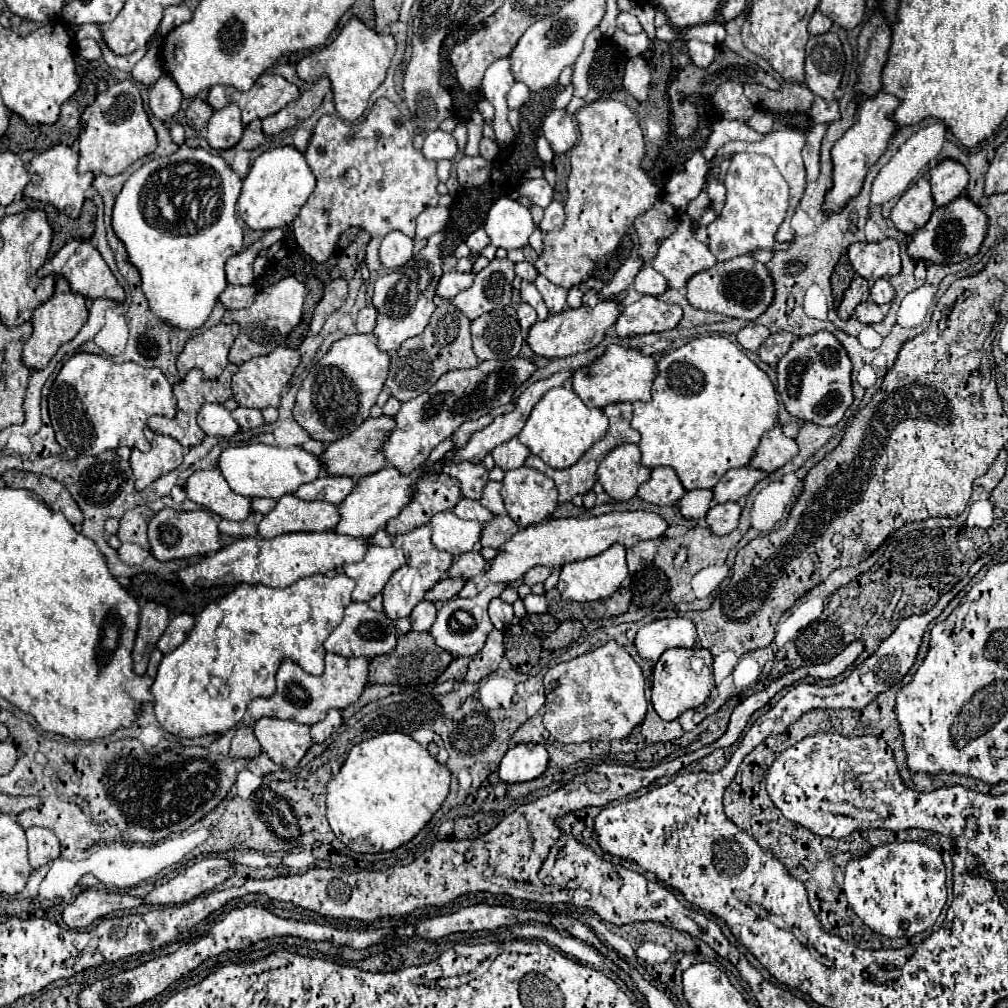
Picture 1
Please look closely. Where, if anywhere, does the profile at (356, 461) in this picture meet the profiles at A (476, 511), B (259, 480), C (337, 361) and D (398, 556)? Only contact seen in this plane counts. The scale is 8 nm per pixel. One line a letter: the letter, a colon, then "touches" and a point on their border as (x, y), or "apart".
A: apart
B: touches (321, 465)
C: touches (348, 433)
D: apart

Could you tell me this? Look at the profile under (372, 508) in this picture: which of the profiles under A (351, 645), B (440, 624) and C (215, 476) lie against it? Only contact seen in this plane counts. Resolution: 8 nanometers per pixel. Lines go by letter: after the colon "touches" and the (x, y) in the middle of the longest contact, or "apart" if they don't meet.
A: apart
B: apart
C: apart

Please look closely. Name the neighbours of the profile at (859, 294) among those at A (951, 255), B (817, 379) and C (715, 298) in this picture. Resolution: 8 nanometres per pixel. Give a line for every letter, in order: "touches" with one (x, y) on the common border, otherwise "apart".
A: apart
B: apart
C: apart

